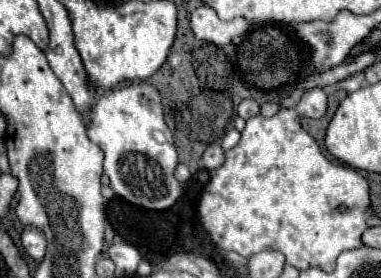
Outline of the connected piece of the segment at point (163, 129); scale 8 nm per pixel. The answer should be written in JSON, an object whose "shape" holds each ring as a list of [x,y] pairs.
{"shape":[[[140,82],[140,84],[128,84],[124,88],[104,92],[86,114],[86,132],[88,132],[88,138],[104,150],[106,154],[104,174],[110,178],[110,186],[118,196],[146,210],[168,210],[182,196],[182,186],[174,178],[178,154],[174,148],[172,132],[164,120],[164,106],[162,106],[162,96],[158,88],[146,82]]]}

